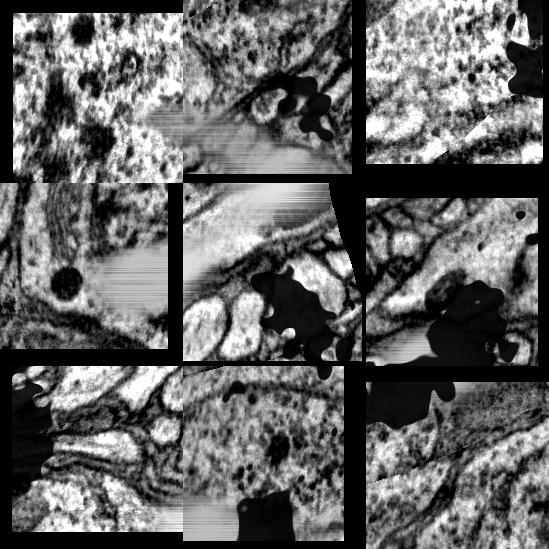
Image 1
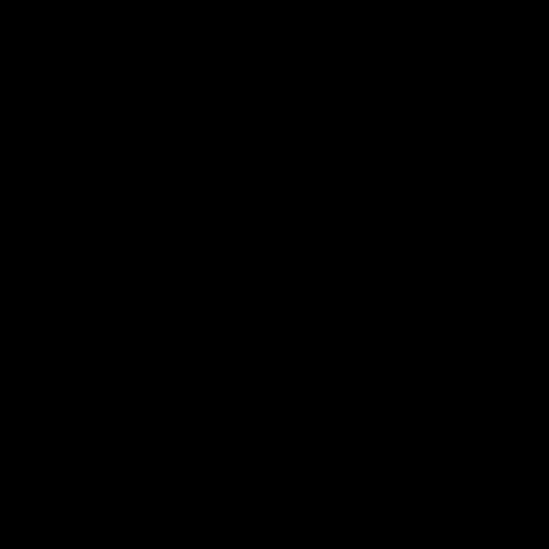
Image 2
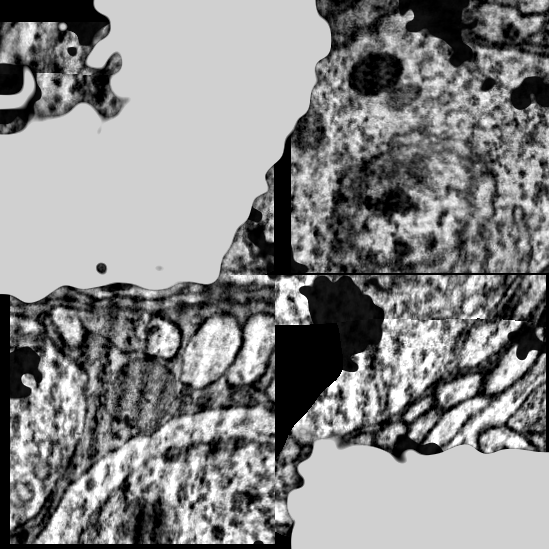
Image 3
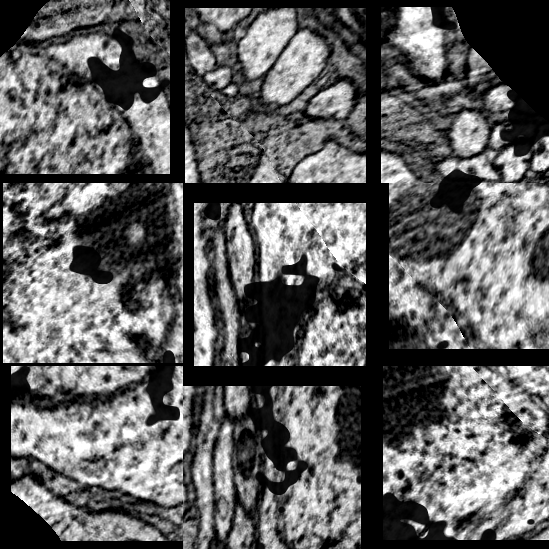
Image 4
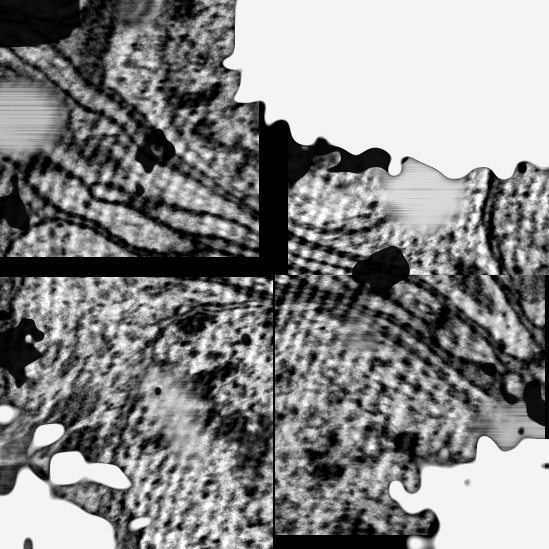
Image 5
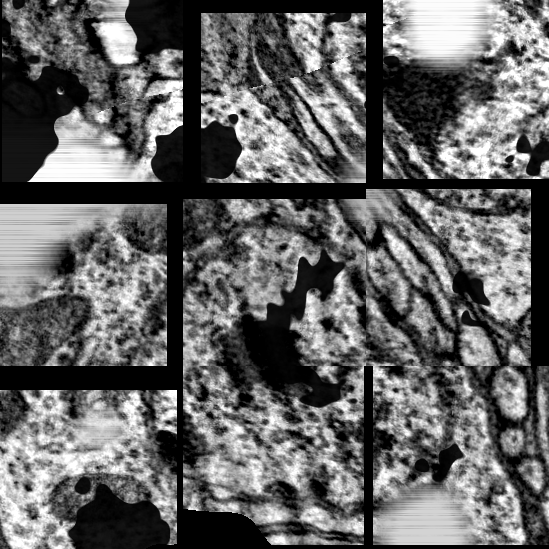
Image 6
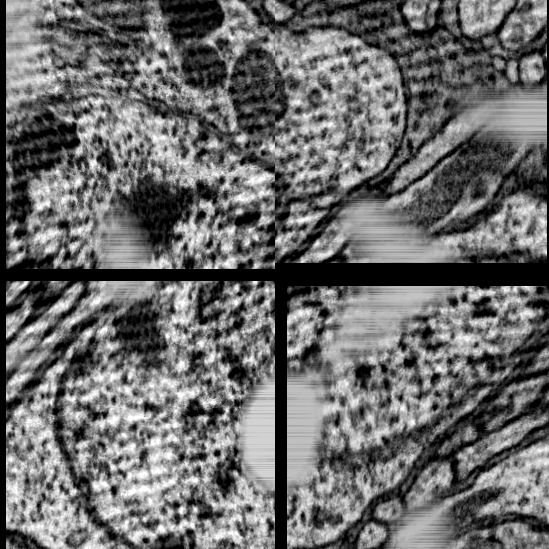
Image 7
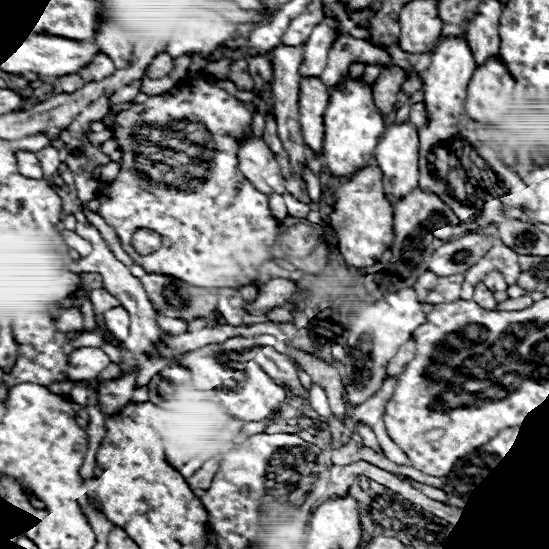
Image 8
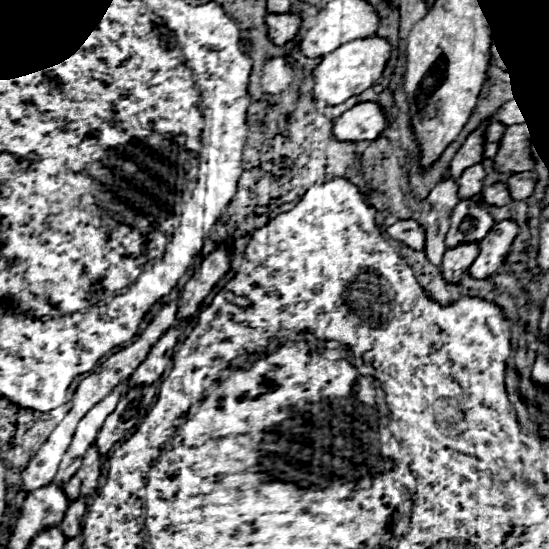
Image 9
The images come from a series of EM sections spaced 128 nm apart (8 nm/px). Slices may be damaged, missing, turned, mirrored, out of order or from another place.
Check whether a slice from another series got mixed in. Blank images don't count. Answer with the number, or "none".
8

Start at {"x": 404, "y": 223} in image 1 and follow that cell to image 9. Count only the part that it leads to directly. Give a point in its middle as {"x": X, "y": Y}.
{"x": 521, "y": 185}

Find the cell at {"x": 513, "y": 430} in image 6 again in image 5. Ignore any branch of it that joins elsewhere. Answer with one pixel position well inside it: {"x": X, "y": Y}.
{"x": 512, "y": 385}

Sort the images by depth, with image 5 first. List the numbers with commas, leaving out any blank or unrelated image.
5, 7, 6, 4, 9, 3, 1

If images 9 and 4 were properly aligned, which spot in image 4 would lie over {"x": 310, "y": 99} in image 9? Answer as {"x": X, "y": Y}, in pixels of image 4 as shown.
{"x": 256, "y": 124}

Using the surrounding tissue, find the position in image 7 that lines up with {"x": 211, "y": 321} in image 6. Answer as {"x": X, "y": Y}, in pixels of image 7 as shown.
{"x": 173, "y": 164}

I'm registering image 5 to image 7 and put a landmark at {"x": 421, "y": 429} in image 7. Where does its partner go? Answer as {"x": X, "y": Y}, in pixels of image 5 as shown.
{"x": 440, "y": 381}

